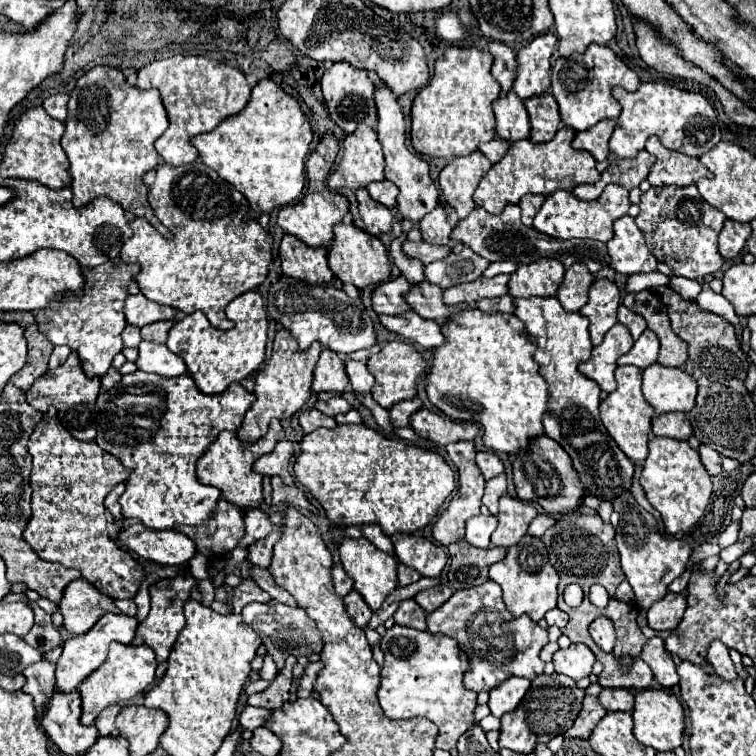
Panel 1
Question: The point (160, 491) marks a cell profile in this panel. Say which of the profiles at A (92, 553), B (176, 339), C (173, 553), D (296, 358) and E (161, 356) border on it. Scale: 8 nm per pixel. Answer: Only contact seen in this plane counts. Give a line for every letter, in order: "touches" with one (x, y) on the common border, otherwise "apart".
A: touches (115, 457)
B: touches (208, 393)
C: touches (156, 529)
D: touches (247, 410)
E: touches (160, 375)

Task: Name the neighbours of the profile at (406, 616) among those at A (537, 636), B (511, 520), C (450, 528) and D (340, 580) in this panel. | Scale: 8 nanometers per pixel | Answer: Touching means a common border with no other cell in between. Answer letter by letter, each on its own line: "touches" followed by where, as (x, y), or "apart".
A: touches (426, 623)
B: apart
C: apart
D: apart

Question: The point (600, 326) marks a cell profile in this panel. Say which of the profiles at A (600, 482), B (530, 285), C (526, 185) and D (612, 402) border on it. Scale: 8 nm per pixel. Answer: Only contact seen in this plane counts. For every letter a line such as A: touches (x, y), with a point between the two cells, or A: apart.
A: touches (588, 326)
B: apart
C: apart
D: apart

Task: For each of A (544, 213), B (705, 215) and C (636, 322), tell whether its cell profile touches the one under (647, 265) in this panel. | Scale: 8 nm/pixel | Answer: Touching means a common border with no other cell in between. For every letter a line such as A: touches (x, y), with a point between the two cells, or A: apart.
A: touches (612, 226)
B: touches (645, 240)
C: apart

